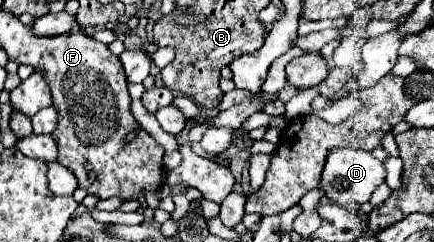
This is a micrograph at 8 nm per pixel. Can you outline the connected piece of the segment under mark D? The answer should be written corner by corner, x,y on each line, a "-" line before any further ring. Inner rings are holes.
338,148
328,154
320,188
326,190
326,196
342,206
348,204
364,204
370,200
372,192
384,182
386,170
380,160
376,160
370,152
364,150
352,150
352,148

